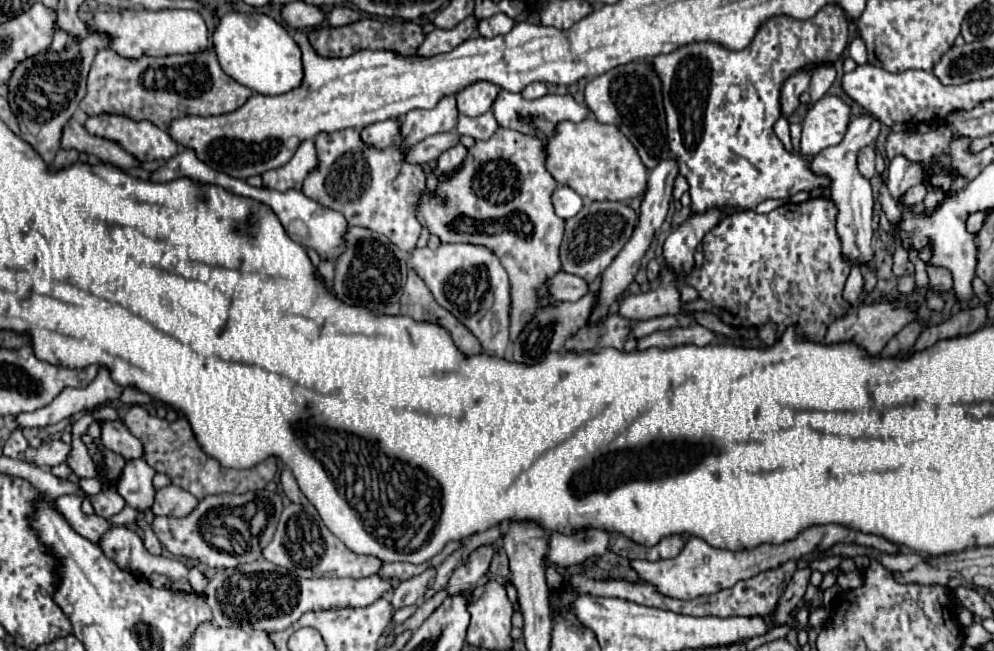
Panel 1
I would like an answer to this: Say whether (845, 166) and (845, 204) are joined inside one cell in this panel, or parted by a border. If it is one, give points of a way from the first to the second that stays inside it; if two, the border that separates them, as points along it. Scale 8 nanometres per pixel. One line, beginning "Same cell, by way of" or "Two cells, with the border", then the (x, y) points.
Same cell, by way of (845, 185)

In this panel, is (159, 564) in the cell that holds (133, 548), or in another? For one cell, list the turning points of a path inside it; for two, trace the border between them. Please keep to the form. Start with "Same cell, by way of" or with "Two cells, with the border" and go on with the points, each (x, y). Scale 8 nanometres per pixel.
Same cell, by way of (144, 564)

